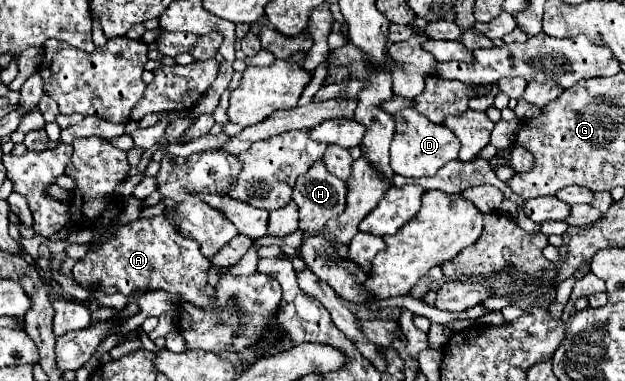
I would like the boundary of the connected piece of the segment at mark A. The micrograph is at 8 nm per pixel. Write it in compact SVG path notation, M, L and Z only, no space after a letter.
M163 216L135 220L129 226L117 230L115 236L107 238L103 244L95 246L85 258L73 266L75 280L91 292L91 282L99 282L99 290L105 294L125 294L131 296L137 288L151 286L155 290L169 290L181 294L199 308L213 308L215 292L207 284L207 270L211 268L209 258L199 252L197 242L183 238L177 230L165 222Z

